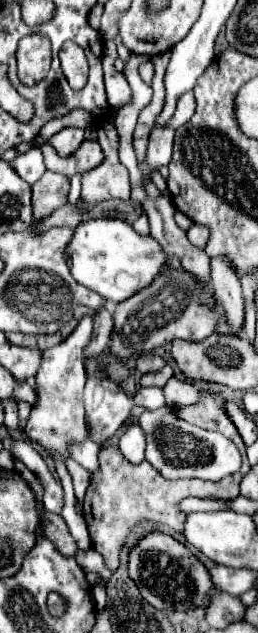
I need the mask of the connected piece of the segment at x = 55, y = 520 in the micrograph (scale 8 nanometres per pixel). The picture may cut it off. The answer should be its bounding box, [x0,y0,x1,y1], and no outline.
[45,513,77,555]

